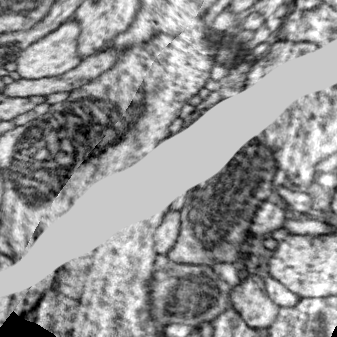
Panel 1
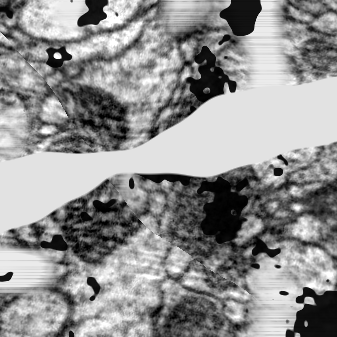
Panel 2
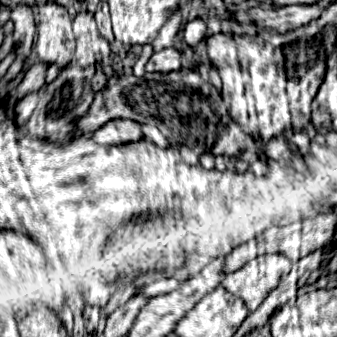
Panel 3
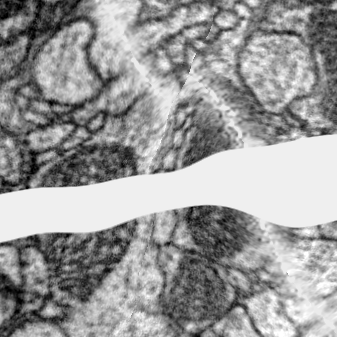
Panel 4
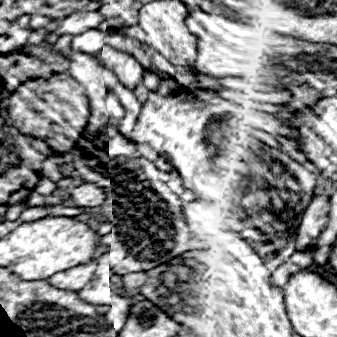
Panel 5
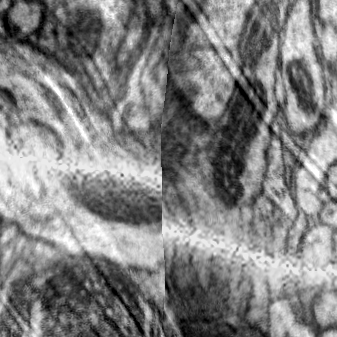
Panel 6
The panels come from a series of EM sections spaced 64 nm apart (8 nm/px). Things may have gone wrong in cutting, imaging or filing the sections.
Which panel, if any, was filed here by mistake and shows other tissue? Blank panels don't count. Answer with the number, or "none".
6

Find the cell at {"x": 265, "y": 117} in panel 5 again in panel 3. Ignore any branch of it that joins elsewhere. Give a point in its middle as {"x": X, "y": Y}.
{"x": 118, "y": 324}

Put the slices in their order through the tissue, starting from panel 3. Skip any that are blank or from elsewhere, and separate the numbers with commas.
3, 1, 2, 4, 5

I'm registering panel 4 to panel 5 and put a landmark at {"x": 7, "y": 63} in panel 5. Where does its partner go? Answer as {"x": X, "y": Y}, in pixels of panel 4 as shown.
{"x": 301, "y": 17}

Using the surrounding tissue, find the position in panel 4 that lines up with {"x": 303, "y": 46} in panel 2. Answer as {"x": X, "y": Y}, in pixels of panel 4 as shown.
{"x": 311, "y": 12}

